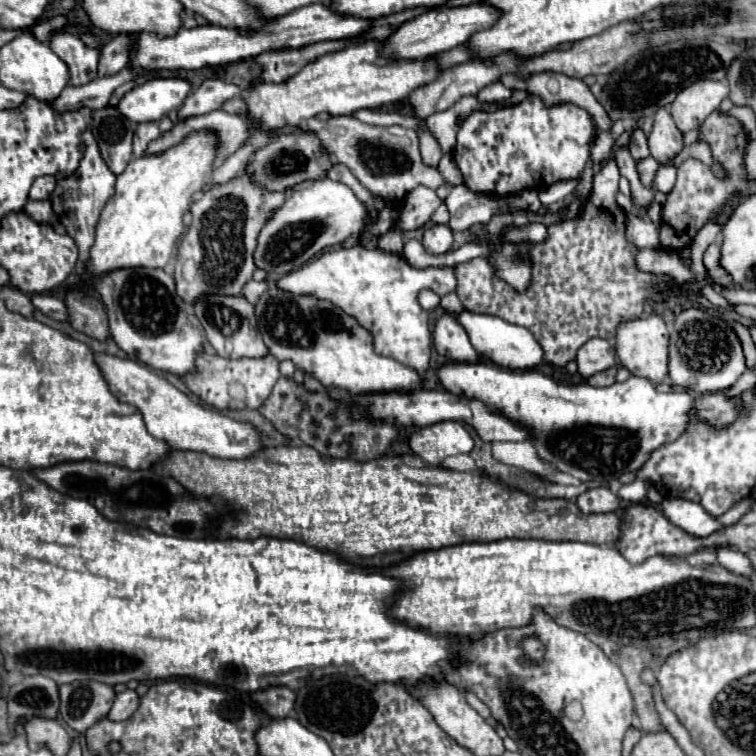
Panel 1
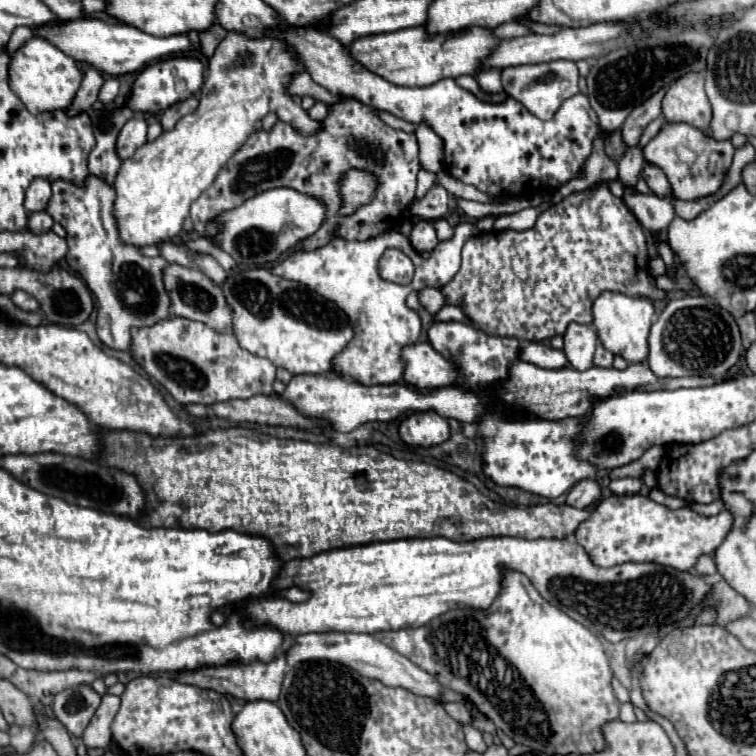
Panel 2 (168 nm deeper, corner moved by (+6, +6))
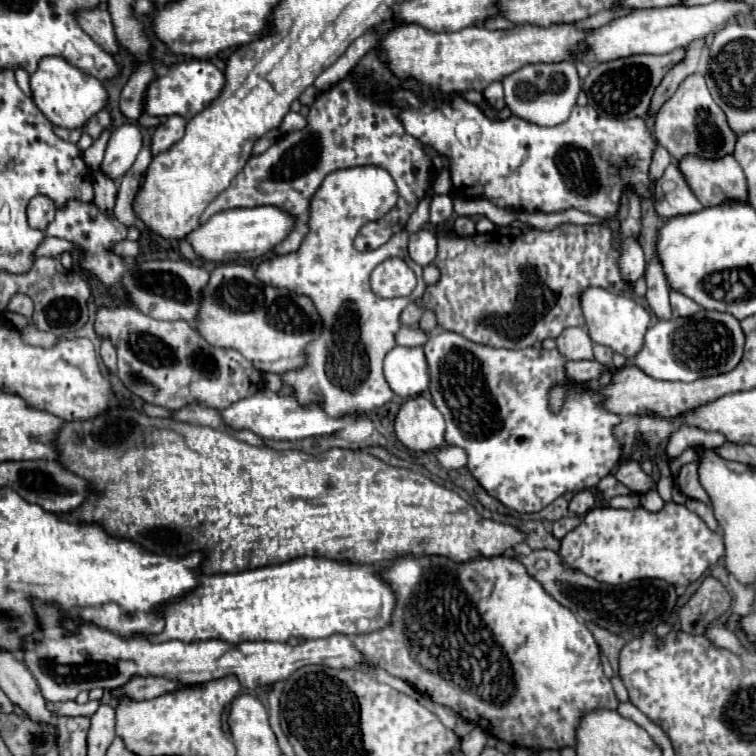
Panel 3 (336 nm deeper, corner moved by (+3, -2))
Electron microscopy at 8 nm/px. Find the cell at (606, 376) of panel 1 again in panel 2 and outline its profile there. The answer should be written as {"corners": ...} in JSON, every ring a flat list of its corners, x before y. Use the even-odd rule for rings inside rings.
{"corners":[[599,344,599,346,597,346,597,352,595,352,595,366,611,368,611,366,613,366,613,352,609,352,607,348,603,348,603,346]]}

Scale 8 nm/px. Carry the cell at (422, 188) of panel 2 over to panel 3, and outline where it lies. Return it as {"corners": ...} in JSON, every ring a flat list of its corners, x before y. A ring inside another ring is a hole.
{"corners":[[428,194,428,196,424,196,424,200,420,200,418,208,416,208,416,210,414,210,414,214,410,216,410,220,408,220,408,224,406,224,406,230,408,230,410,234,414,234,414,232,422,230,422,228,428,224,430,200,432,200,432,196,430,196,430,194]]}

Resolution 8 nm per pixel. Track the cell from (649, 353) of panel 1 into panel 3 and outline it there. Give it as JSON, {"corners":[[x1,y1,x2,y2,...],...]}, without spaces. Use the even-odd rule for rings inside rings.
{"corners":[[588,288,582,294,582,312,586,318,588,334,596,344,612,348,616,354,622,354,628,360,634,360,636,352,644,346,644,332,650,326,650,312,640,306,636,300,622,296,622,294,612,294,604,288]]}

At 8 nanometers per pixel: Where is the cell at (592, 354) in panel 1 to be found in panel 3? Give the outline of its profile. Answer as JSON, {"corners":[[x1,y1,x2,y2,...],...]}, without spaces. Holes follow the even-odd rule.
{"corners":[[566,328,556,338,558,350,566,360,592,360,592,340,582,328]]}

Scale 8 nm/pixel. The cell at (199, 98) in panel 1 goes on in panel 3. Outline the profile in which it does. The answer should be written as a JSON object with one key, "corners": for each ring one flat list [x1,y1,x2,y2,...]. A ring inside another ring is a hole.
{"corners":[[168,116,164,124,160,124,152,136,152,154,160,154,164,150,168,150,172,144,176,144,182,136,184,136,184,128,186,128,188,120,182,116]]}

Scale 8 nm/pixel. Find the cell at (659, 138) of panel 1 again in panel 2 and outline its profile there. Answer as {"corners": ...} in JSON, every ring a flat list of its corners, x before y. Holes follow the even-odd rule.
{"corners":[[665,124,661,132,643,148,649,164,661,168,673,188,673,196,681,200,695,200,719,190,727,176,735,148,729,140,715,140,689,124]]}

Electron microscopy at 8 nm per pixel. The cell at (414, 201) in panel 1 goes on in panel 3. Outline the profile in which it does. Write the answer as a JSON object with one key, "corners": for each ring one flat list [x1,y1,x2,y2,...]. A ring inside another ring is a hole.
{"corners":[[432,196,432,204,430,204,430,224,440,226,444,222,450,220,452,216,452,200,450,196]]}

